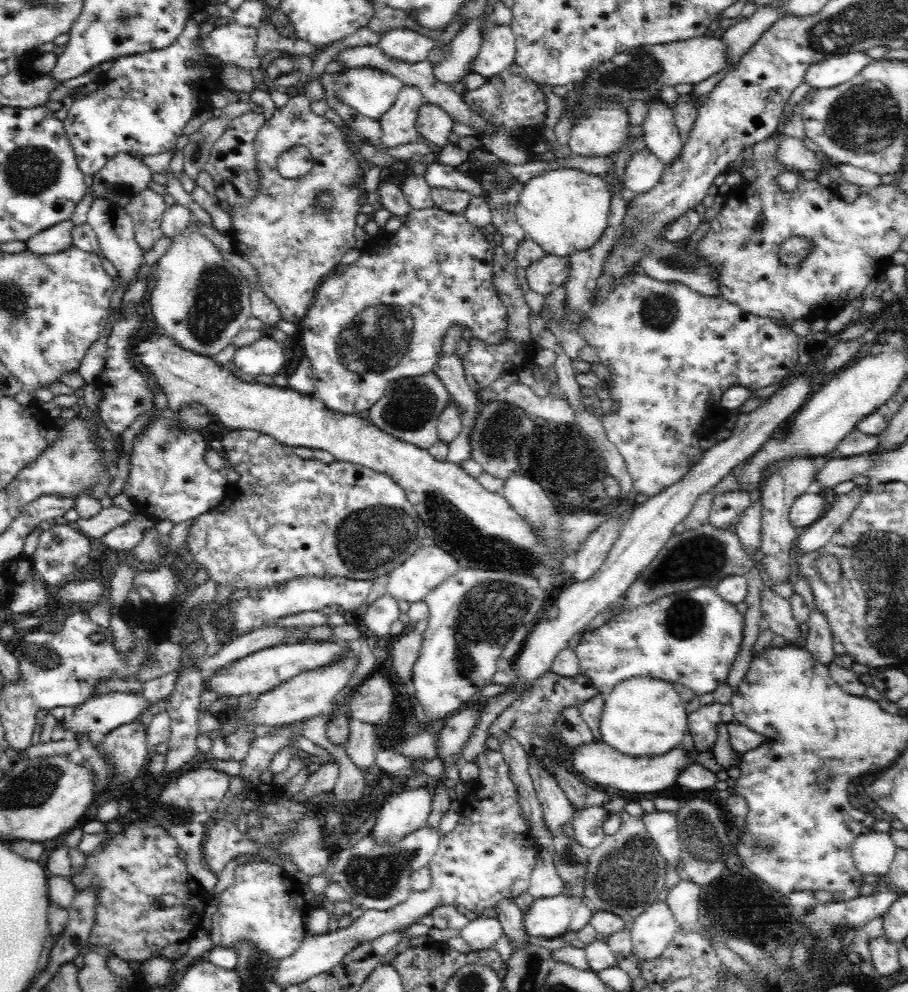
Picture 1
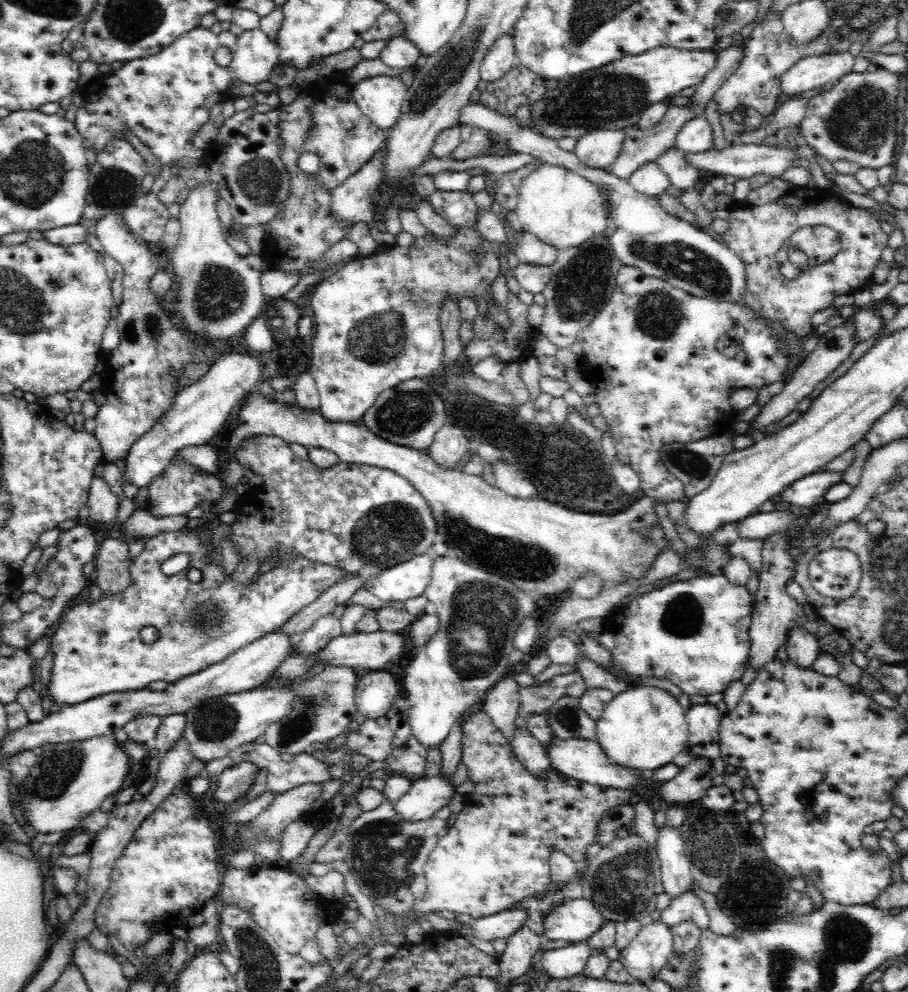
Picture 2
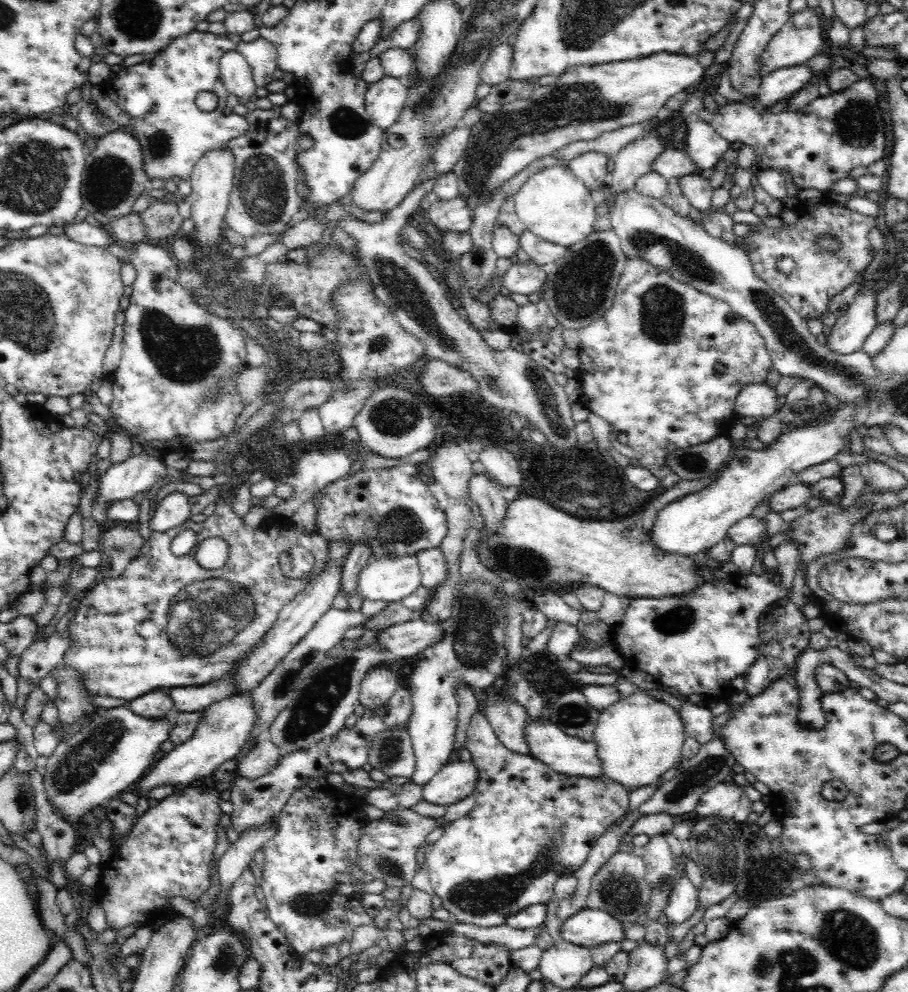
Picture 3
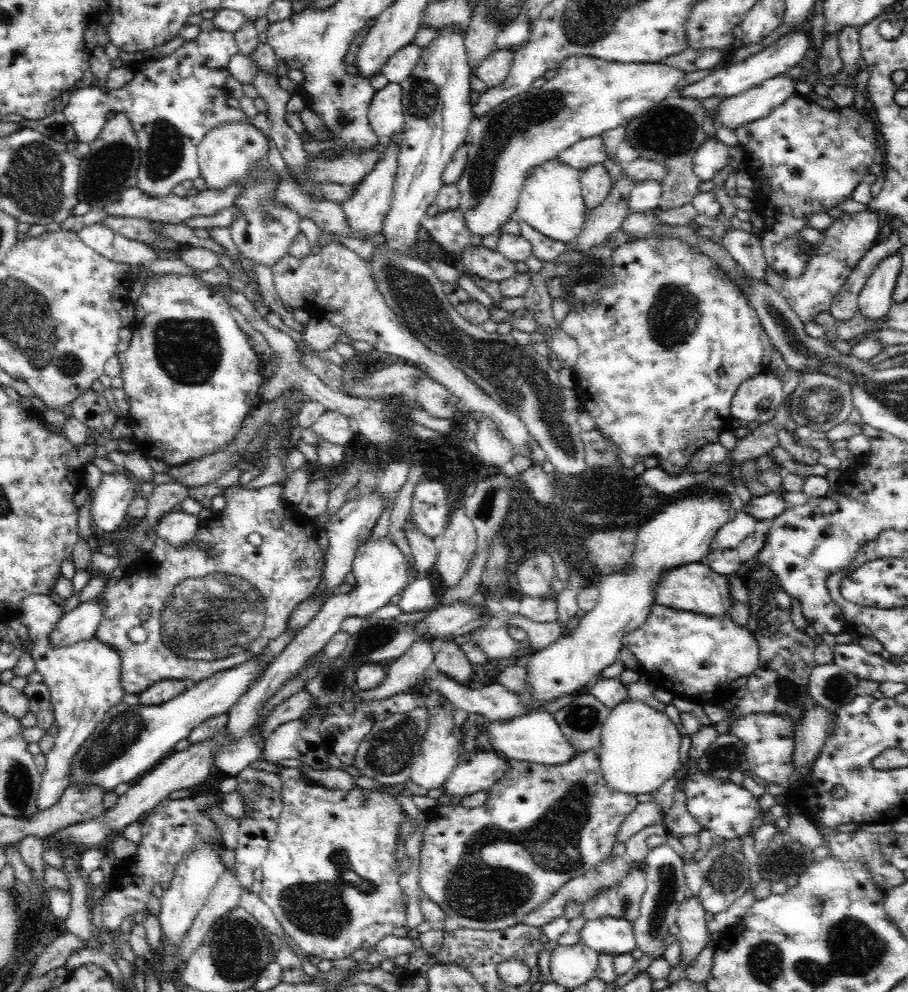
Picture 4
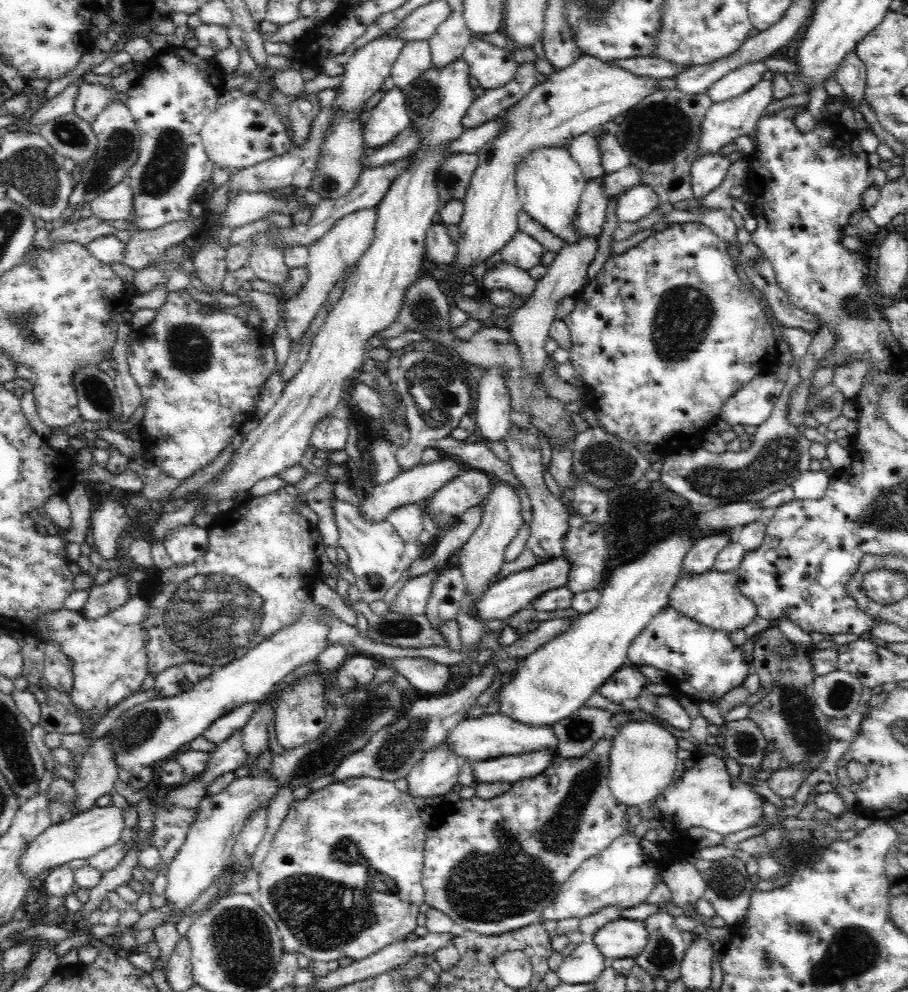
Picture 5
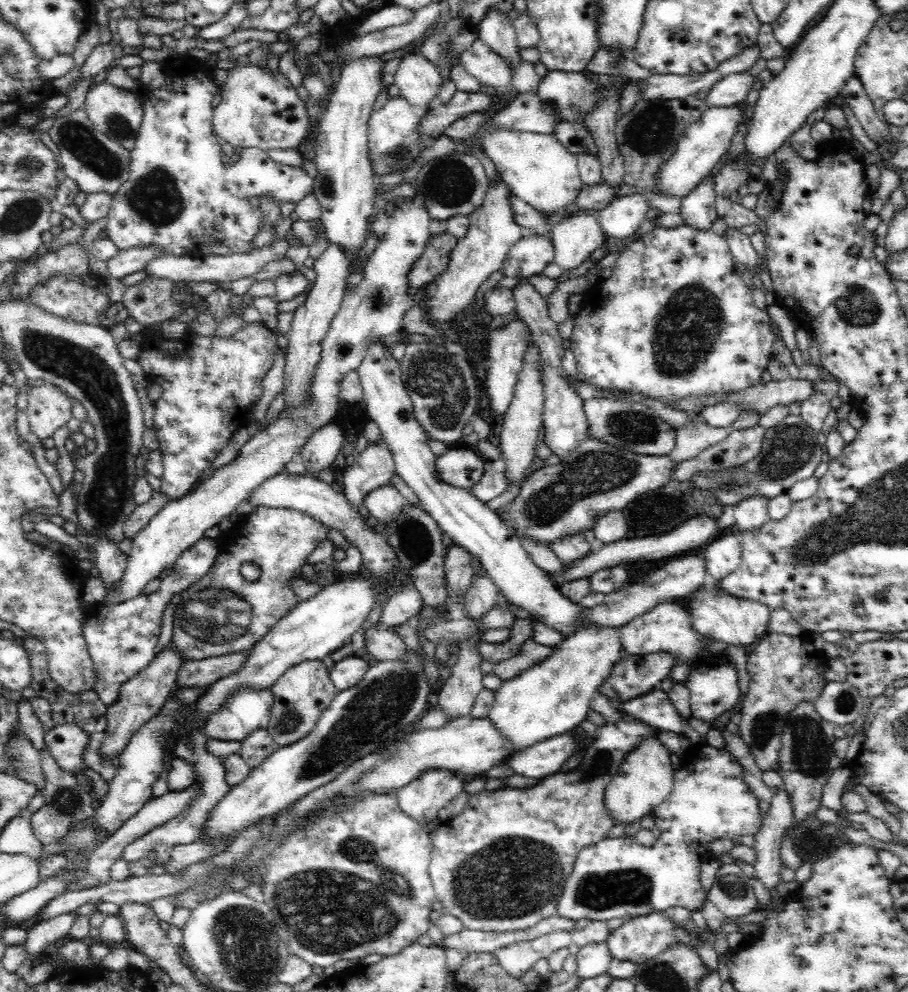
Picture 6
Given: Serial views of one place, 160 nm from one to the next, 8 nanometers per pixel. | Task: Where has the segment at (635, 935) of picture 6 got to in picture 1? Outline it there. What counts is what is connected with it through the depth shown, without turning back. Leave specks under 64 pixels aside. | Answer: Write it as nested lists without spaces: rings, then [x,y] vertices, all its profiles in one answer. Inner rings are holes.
[[[562,893],[558,896],[534,898],[526,912],[522,912],[522,923],[530,938],[552,944],[566,932],[576,932],[588,923],[592,910],[578,897]]]

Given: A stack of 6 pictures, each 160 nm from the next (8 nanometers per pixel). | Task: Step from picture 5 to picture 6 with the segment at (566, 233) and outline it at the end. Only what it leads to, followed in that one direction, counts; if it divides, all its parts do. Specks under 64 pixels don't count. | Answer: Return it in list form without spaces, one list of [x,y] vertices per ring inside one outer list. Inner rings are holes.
[[[486,130],[482,143],[483,154],[494,163],[497,173],[508,185],[511,194],[548,218],[557,216],[569,207],[583,189],[576,155],[565,149],[552,134]]]

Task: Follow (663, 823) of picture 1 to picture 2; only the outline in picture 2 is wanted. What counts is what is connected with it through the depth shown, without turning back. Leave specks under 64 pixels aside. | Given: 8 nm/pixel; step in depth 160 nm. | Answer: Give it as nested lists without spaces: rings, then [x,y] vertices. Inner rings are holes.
[[[667,824],[658,829],[656,846],[661,863],[661,879],[666,894],[671,898],[686,892],[693,882],[689,859],[684,854],[685,842],[679,829]]]

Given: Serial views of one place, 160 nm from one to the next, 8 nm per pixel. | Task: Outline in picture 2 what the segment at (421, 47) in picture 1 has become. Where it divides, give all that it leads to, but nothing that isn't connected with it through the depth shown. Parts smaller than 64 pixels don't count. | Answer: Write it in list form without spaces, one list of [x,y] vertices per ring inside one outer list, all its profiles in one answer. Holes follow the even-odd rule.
[[[400,35],[386,40],[379,57],[386,66],[398,70],[406,66],[416,66],[420,55],[420,49],[410,39]]]

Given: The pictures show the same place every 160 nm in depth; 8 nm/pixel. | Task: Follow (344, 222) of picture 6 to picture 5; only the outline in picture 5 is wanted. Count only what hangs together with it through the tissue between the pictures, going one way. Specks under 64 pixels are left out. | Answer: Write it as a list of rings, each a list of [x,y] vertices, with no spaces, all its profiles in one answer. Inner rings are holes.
[[[384,30],[374,40],[365,44],[362,48],[354,51],[354,55],[345,64],[341,74],[341,85],[337,90],[338,98],[334,101],[336,118],[332,132],[326,136],[322,144],[322,156],[318,162],[318,170],[312,180],[312,190],[322,195],[322,198],[340,198],[348,194],[358,181],[362,169],[362,156],[364,156],[363,128],[360,126],[361,111],[367,104],[368,99],[377,91],[384,82],[384,78],[390,74],[394,62],[398,58],[402,47],[408,42],[399,36],[391,36]]]

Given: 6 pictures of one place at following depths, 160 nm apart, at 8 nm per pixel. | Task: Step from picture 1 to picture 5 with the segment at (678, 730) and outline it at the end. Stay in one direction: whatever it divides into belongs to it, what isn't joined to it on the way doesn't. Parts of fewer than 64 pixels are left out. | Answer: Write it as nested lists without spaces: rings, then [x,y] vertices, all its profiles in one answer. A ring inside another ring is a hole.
[[[627,719],[610,742],[608,754],[608,782],[616,802],[626,806],[645,806],[668,788],[676,774],[677,738],[670,730],[642,719]]]

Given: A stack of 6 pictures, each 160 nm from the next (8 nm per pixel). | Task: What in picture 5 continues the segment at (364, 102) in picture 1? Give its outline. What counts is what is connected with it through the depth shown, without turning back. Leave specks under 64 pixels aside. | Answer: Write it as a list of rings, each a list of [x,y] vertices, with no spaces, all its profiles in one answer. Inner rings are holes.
[[[395,86],[384,91],[378,105],[371,110],[370,119],[363,129],[363,138],[368,147],[381,148],[393,142],[410,126],[403,89]]]

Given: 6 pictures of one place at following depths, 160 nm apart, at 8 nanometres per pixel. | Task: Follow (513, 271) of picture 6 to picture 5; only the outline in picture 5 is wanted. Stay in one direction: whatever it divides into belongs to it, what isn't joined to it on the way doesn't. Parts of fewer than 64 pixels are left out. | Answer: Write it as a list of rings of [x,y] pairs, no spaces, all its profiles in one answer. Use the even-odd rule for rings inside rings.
[[[518,231],[500,251],[501,260],[513,264],[522,270],[530,270],[540,264],[542,246],[528,234]]]

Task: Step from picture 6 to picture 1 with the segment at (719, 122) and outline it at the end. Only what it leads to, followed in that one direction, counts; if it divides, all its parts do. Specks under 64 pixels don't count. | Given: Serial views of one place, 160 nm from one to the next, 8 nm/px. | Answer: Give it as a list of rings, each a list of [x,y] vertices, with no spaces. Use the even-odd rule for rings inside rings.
[[[865,51],[831,56],[808,68],[804,80],[814,89],[832,88],[852,80],[853,76],[856,76],[872,62],[874,59]]]

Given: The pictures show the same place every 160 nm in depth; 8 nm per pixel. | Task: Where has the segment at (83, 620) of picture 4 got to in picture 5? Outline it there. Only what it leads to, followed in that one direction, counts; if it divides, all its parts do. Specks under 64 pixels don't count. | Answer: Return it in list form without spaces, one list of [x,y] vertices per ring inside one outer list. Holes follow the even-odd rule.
[[[113,578],[103,586],[94,586],[88,591],[88,600],[79,614],[85,620],[94,622],[112,614],[129,599],[126,578]]]

